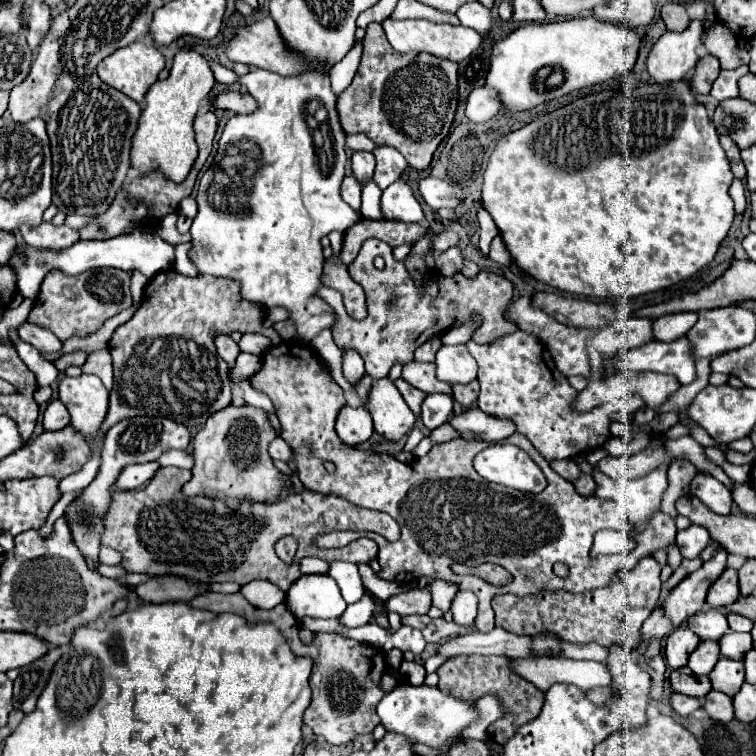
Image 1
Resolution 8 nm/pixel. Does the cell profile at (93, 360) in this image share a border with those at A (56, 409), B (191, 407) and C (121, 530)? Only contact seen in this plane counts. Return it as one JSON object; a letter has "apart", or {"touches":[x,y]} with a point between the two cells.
{"A":"apart","B":{"touches":[112,367]},"C":"apart"}

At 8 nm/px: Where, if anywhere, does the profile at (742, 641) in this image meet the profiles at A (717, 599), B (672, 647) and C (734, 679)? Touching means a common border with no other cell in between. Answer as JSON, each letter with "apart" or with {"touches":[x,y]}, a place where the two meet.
{"A":"apart","B":"apart","C":{"touches":[731,658]}}

